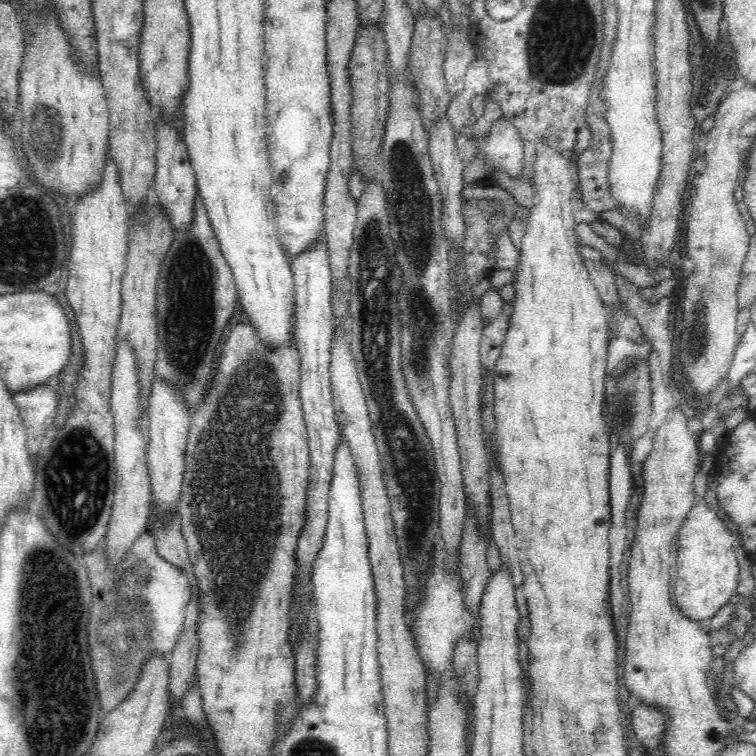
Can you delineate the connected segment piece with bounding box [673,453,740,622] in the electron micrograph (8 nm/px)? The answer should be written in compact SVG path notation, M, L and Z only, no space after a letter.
M704 453L700 470L694 478L694 504L677 534L677 577L673 598L684 616L700 622L712 618L730 598L736 595L738 586L738 560L734 551L735 535L732 535L704 501L708 476L714 470L715 454Z

